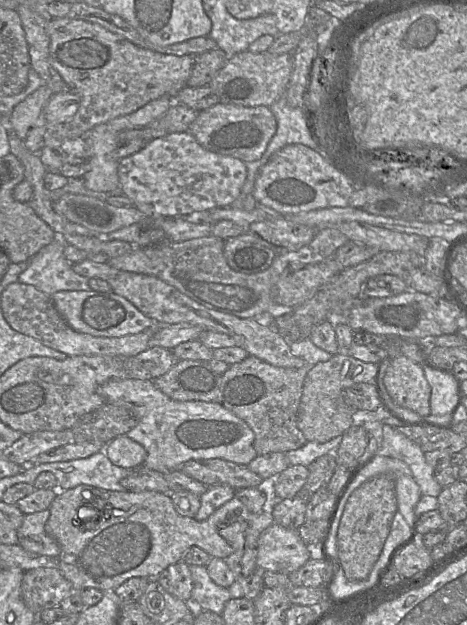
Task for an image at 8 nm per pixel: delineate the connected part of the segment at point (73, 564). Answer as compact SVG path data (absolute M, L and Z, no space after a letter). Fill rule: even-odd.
M81 484L56 496L49 507L50 516L45 524L46 533L60 546L56 566L72 584L74 591L83 591L87 588L97 588L102 591L115 590L133 577L156 577L169 565L181 561L193 546L205 550L212 557L223 559L239 547L245 547L241 575L248 576L258 567L256 557L259 536L274 523L272 511L263 510L266 496L257 487L237 489L231 500L203 521L179 514L170 494L156 491L104 490L100 495L93 497L90 488L90 485ZM85 505L95 507L99 515L97 518L80 522L77 512Z

